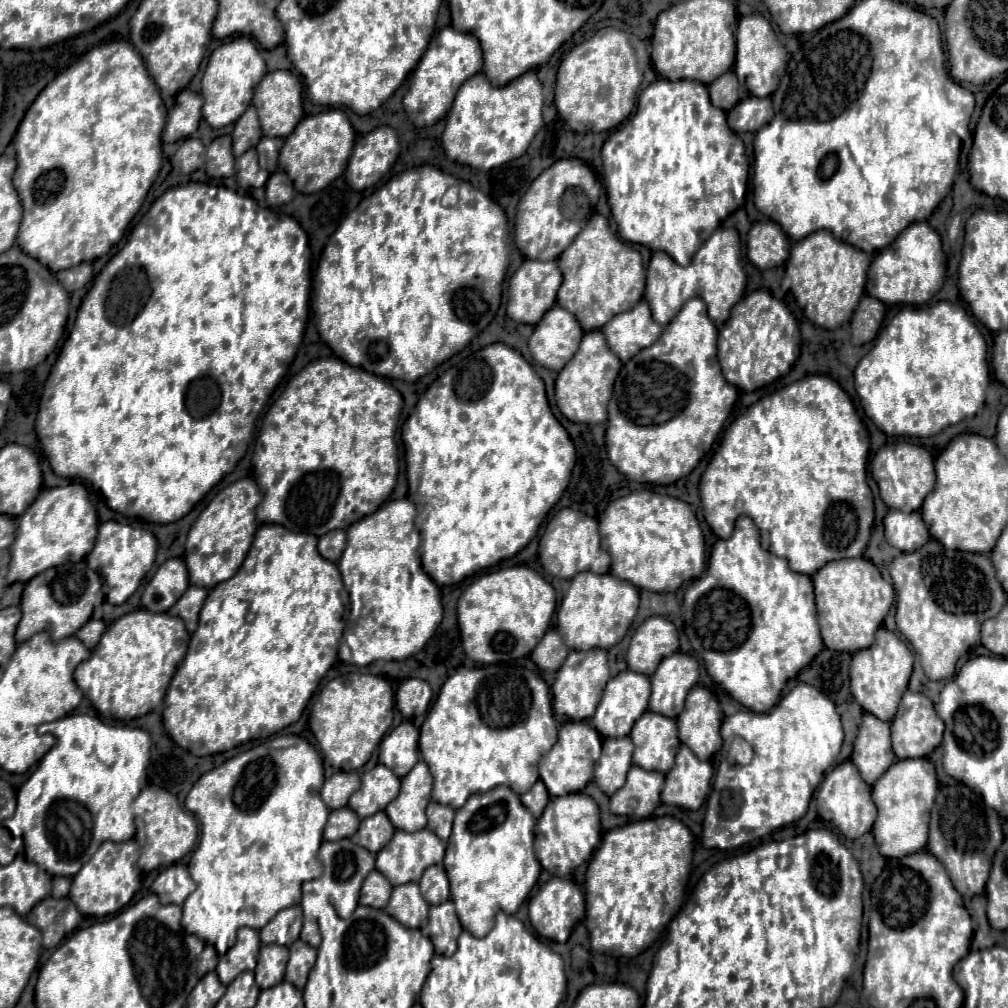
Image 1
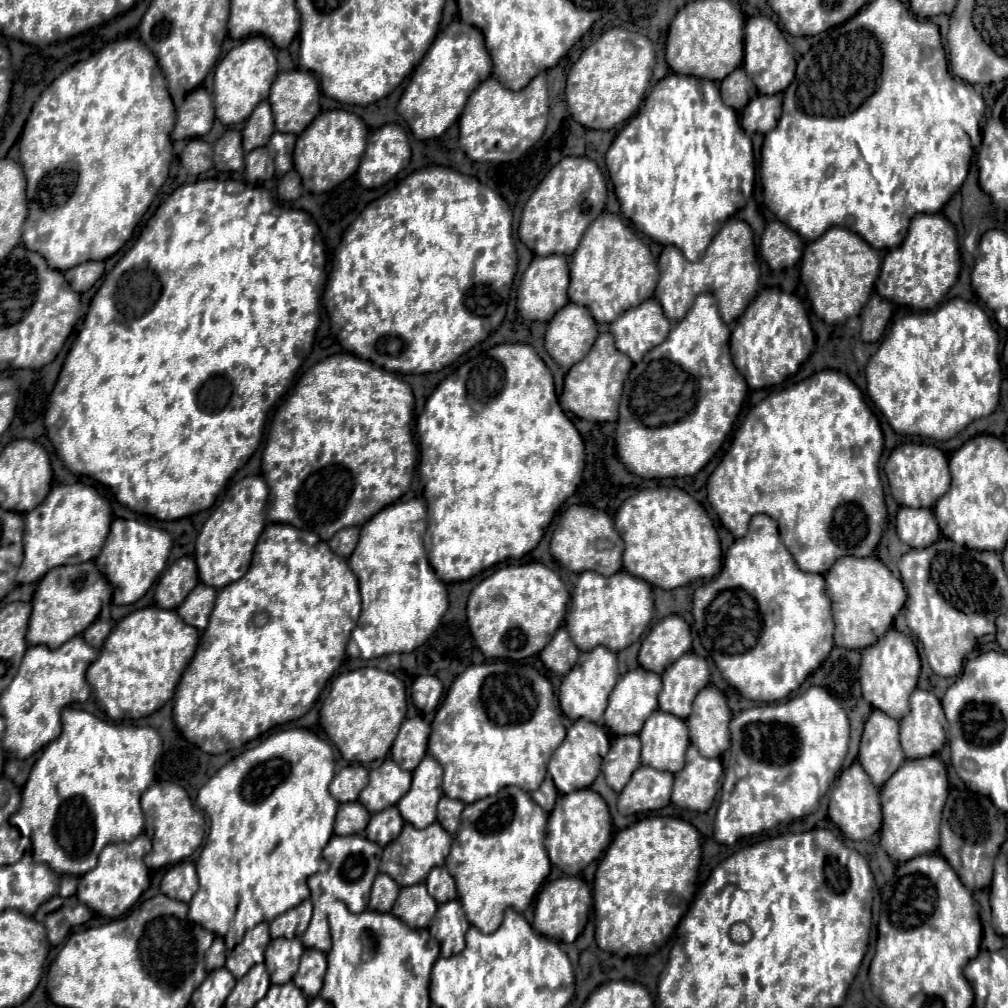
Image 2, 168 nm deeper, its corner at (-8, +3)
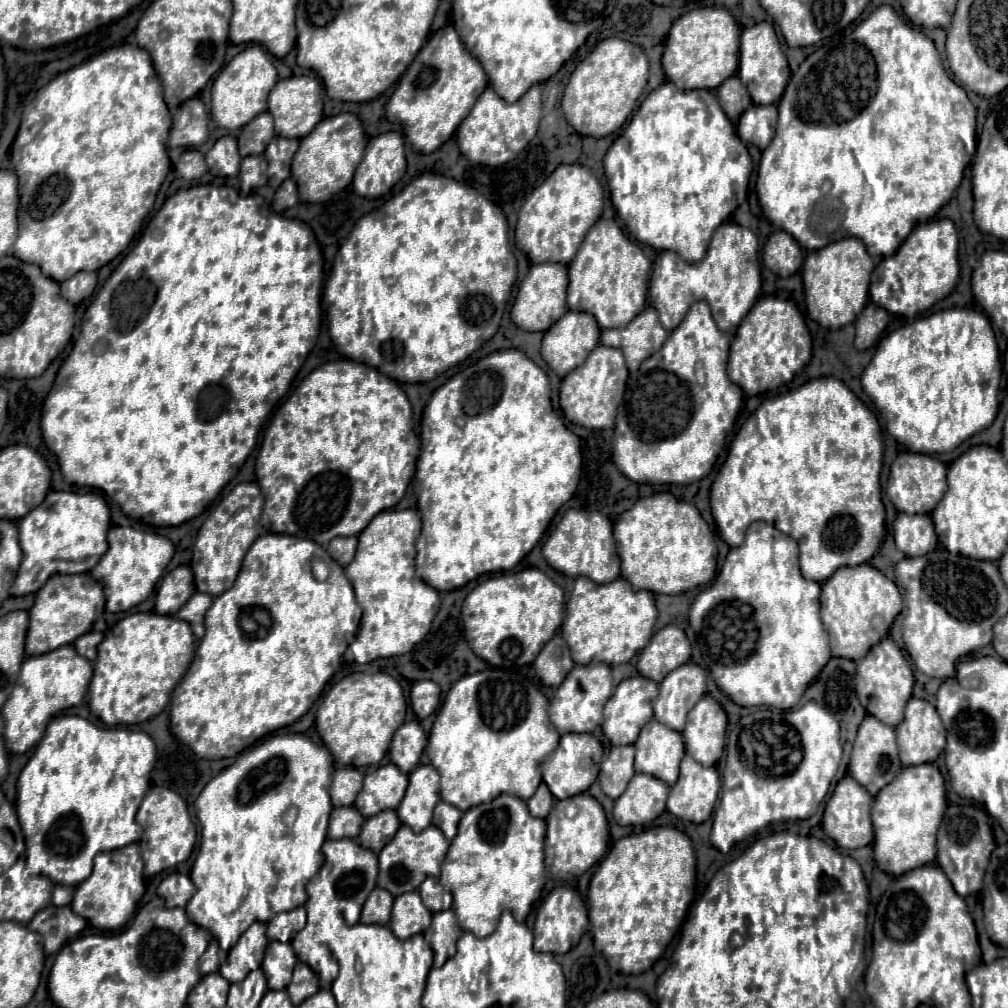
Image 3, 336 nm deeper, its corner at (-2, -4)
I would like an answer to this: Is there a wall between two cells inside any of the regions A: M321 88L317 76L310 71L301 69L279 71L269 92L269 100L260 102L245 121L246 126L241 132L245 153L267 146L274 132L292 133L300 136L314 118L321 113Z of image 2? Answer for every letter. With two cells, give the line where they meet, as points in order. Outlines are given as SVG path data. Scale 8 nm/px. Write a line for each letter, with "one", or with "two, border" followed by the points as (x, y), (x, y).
A: two, border (269, 100), (272, 115), (276, 130)

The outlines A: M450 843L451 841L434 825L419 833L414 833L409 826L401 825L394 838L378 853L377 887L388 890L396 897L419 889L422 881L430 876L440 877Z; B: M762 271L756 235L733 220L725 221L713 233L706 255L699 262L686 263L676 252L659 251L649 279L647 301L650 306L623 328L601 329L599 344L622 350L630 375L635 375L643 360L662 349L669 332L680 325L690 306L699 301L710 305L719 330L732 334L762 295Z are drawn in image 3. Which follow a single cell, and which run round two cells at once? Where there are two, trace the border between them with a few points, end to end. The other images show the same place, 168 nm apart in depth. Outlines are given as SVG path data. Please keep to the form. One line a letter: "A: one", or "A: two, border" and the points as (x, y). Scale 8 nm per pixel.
A: one
B: two, border (650, 306), (655, 309), (659, 322), (668, 332)

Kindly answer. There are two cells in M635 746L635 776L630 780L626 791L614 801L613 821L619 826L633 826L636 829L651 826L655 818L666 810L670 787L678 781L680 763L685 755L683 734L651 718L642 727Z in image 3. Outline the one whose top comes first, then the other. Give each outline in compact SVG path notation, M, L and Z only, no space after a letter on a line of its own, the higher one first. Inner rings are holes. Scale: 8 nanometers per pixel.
M651 718L649 722L642 727L635 746L636 755L634 768L635 773L648 774L654 778L662 779L669 787L674 786L678 781L680 773L680 763L685 755L685 745L683 734Z
M635 773L626 791L614 801L613 821L636 829L651 826L666 810L670 787L662 779Z

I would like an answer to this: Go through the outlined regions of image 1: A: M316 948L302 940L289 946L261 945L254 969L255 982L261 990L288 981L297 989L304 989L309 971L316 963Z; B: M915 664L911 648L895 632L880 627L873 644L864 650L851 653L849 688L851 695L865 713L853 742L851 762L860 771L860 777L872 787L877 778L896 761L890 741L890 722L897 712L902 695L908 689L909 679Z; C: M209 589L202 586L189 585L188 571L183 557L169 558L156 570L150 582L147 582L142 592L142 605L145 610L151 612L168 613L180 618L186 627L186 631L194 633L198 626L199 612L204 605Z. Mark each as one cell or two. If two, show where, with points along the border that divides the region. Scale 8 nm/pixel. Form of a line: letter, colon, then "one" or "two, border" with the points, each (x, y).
A: two, border (289, 948), (287, 962), (284, 967), (285, 980)
B: two, border (865, 712), (873, 713), (889, 723)
C: two, border (188, 584), (179, 598), (167, 612)

